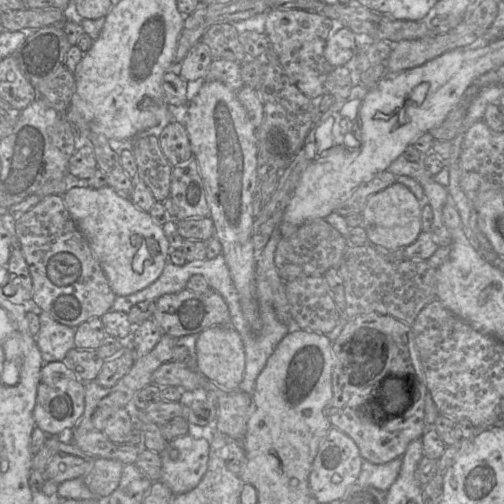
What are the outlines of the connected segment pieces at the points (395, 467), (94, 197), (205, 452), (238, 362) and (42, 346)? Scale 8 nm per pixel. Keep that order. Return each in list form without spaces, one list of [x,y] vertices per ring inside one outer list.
[[[402,457],[395,458],[384,464],[373,464],[362,460],[361,471],[357,482],[360,485],[372,486],[386,493],[397,479],[402,466]]]
[[[110,186],[100,189],[73,187],[63,195],[63,200],[71,218],[88,242],[116,296],[138,292],[152,284],[161,275],[170,254],[169,242],[162,226],[158,225],[148,212],[137,208],[129,197],[120,194]]]
[[[183,435],[168,441],[165,449],[159,453],[162,461],[160,480],[174,495],[191,491],[198,486],[208,469],[211,441],[207,438],[194,438]]]
[[[213,326],[197,336],[197,365],[208,380],[238,390],[245,370],[245,352],[239,333],[231,326]]]
[[[43,310],[39,320],[40,330],[35,339],[44,363],[63,361],[68,351],[75,348],[76,327],[55,321]]]

